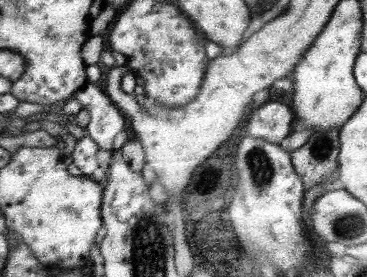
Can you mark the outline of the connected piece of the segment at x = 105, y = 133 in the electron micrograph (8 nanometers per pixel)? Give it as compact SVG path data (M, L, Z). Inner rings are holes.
M88 82L83 88L80 88L72 96L73 100L77 100L81 103L82 108L85 108L89 112L90 121L86 126L88 135L100 146L101 149L109 150L113 146L113 140L119 132L123 132L126 117L121 115L121 112L115 106L115 103L105 94L103 90L100 90L94 83Z

